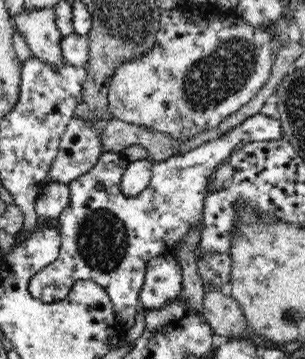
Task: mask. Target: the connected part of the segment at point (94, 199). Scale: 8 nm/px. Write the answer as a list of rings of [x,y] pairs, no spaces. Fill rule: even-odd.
[[[259,112],[218,139],[212,139],[183,155],[174,155],[165,161],[154,163],[151,183],[137,197],[126,197],[121,192],[122,173],[125,172],[122,154],[105,152],[89,173],[69,184],[70,202],[68,208],[59,216],[61,248],[50,265],[30,279],[28,291],[31,296],[44,303],[54,303],[65,298],[76,281],[94,281],[107,291],[114,304],[116,319],[122,323],[124,329],[130,329],[143,305],[139,301],[139,293],[145,281],[148,261],[158,255],[173,253],[176,245],[182,243],[182,239],[194,229],[194,225],[203,223],[204,201],[208,196],[207,185],[215,169],[228,162],[229,156],[244,143],[278,141],[284,135],[280,122],[277,116]],[[99,184],[103,185],[101,190],[98,188]]]

